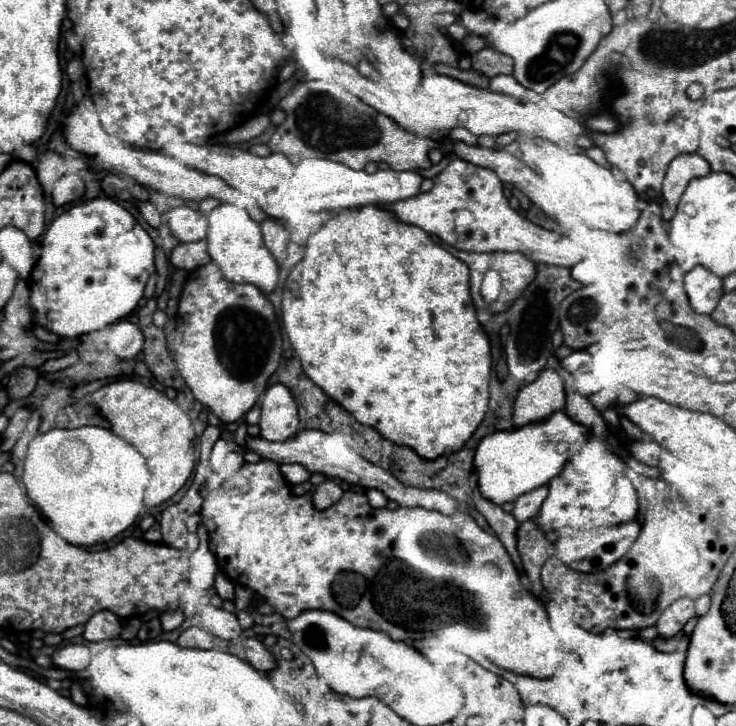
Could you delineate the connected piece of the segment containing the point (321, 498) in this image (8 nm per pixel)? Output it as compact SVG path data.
M332 479L324 481L314 491L314 505L316 505L316 509L326 509L326 507L334 505L342 497L342 493L344 493L342 487L338 483L334 483Z

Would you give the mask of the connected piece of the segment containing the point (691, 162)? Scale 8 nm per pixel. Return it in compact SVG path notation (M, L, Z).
M688 153L688 155L678 155L664 177L662 183L662 217L666 221L672 219L674 209L678 207L678 201L686 189L686 185L694 179L694 177L704 177L710 173L710 165L704 157L696 155L696 153Z

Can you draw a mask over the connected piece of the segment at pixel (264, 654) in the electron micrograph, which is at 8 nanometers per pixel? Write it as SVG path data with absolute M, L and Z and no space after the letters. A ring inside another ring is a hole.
M250 637L244 641L244 653L246 653L246 659L252 667L256 667L258 671L262 673L268 673L270 669L274 669L274 657L270 655L268 649L264 649L264 643L256 637Z

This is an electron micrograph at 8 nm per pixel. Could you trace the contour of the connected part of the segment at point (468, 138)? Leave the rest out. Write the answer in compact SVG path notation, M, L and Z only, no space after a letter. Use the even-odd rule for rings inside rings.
M456 127L448 133L448 139L450 141L460 141L460 143L468 143L468 145L478 145L478 137L472 135L468 129L464 127Z

